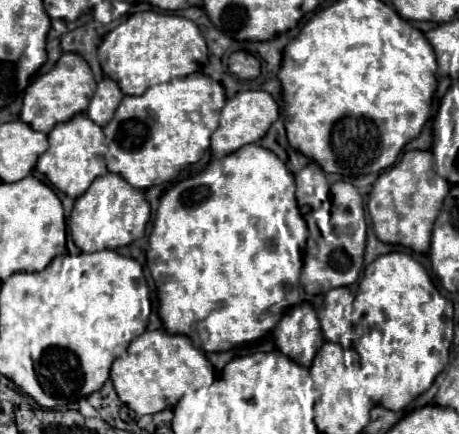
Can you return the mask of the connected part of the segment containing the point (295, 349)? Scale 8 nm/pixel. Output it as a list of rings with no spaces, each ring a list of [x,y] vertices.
[[[302,303],[290,309],[274,329],[276,348],[298,365],[310,367],[324,337],[312,305]]]

